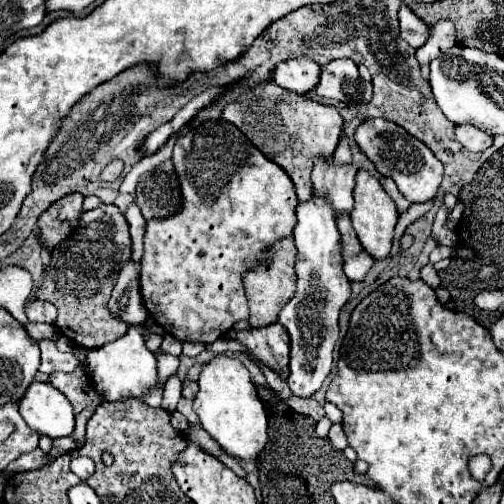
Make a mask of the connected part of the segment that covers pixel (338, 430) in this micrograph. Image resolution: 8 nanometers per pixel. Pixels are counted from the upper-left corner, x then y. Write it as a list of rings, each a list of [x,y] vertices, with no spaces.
[[[334,424],[334,426],[330,428],[328,438],[330,438],[330,444],[332,444],[334,450],[344,450],[344,448],[348,446],[348,440],[346,440],[346,434],[344,434],[344,430],[342,430],[342,424]]]

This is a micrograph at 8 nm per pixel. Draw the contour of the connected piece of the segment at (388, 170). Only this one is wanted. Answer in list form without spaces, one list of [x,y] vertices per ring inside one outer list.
[[[372,118],[362,122],[356,128],[354,140],[362,148],[362,152],[374,162],[378,172],[382,176],[390,176],[398,190],[410,200],[410,202],[428,202],[436,196],[440,184],[442,184],[442,174],[444,166],[442,162],[430,152],[428,146],[424,146],[418,138],[410,136],[404,128],[398,124],[384,120],[384,118]]]

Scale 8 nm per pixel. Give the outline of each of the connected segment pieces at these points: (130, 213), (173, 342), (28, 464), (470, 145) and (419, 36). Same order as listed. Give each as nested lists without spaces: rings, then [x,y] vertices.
[[[133,202],[129,205],[124,213],[128,224],[130,224],[130,236],[132,236],[132,256],[136,258],[136,264],[140,264],[140,256],[142,256],[142,238],[144,238],[144,228],[146,228],[146,220],[140,211],[140,208]]]
[[[167,335],[167,337],[163,339],[160,349],[155,352],[154,355],[158,356],[158,352],[164,352],[179,356],[182,353],[182,345],[183,343],[172,335]]]
[[[36,448],[34,452],[28,452],[28,454],[22,454],[18,460],[14,460],[8,470],[10,472],[26,472],[26,470],[36,470],[36,468],[42,468],[42,450]]]
[[[464,124],[464,126],[456,126],[456,140],[470,152],[484,152],[486,148],[492,146],[494,138],[482,132],[480,128]]]
[[[402,4],[402,8],[400,8],[400,36],[412,48],[420,48],[430,38],[430,32],[432,32],[432,26],[422,22],[406,4]]]

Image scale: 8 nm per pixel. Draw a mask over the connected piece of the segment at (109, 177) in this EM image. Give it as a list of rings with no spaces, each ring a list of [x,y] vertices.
[[[112,160],[112,162],[104,168],[104,172],[102,172],[102,180],[106,180],[106,182],[118,180],[120,174],[122,174],[122,168],[124,168],[124,162],[122,162],[122,160]]]

